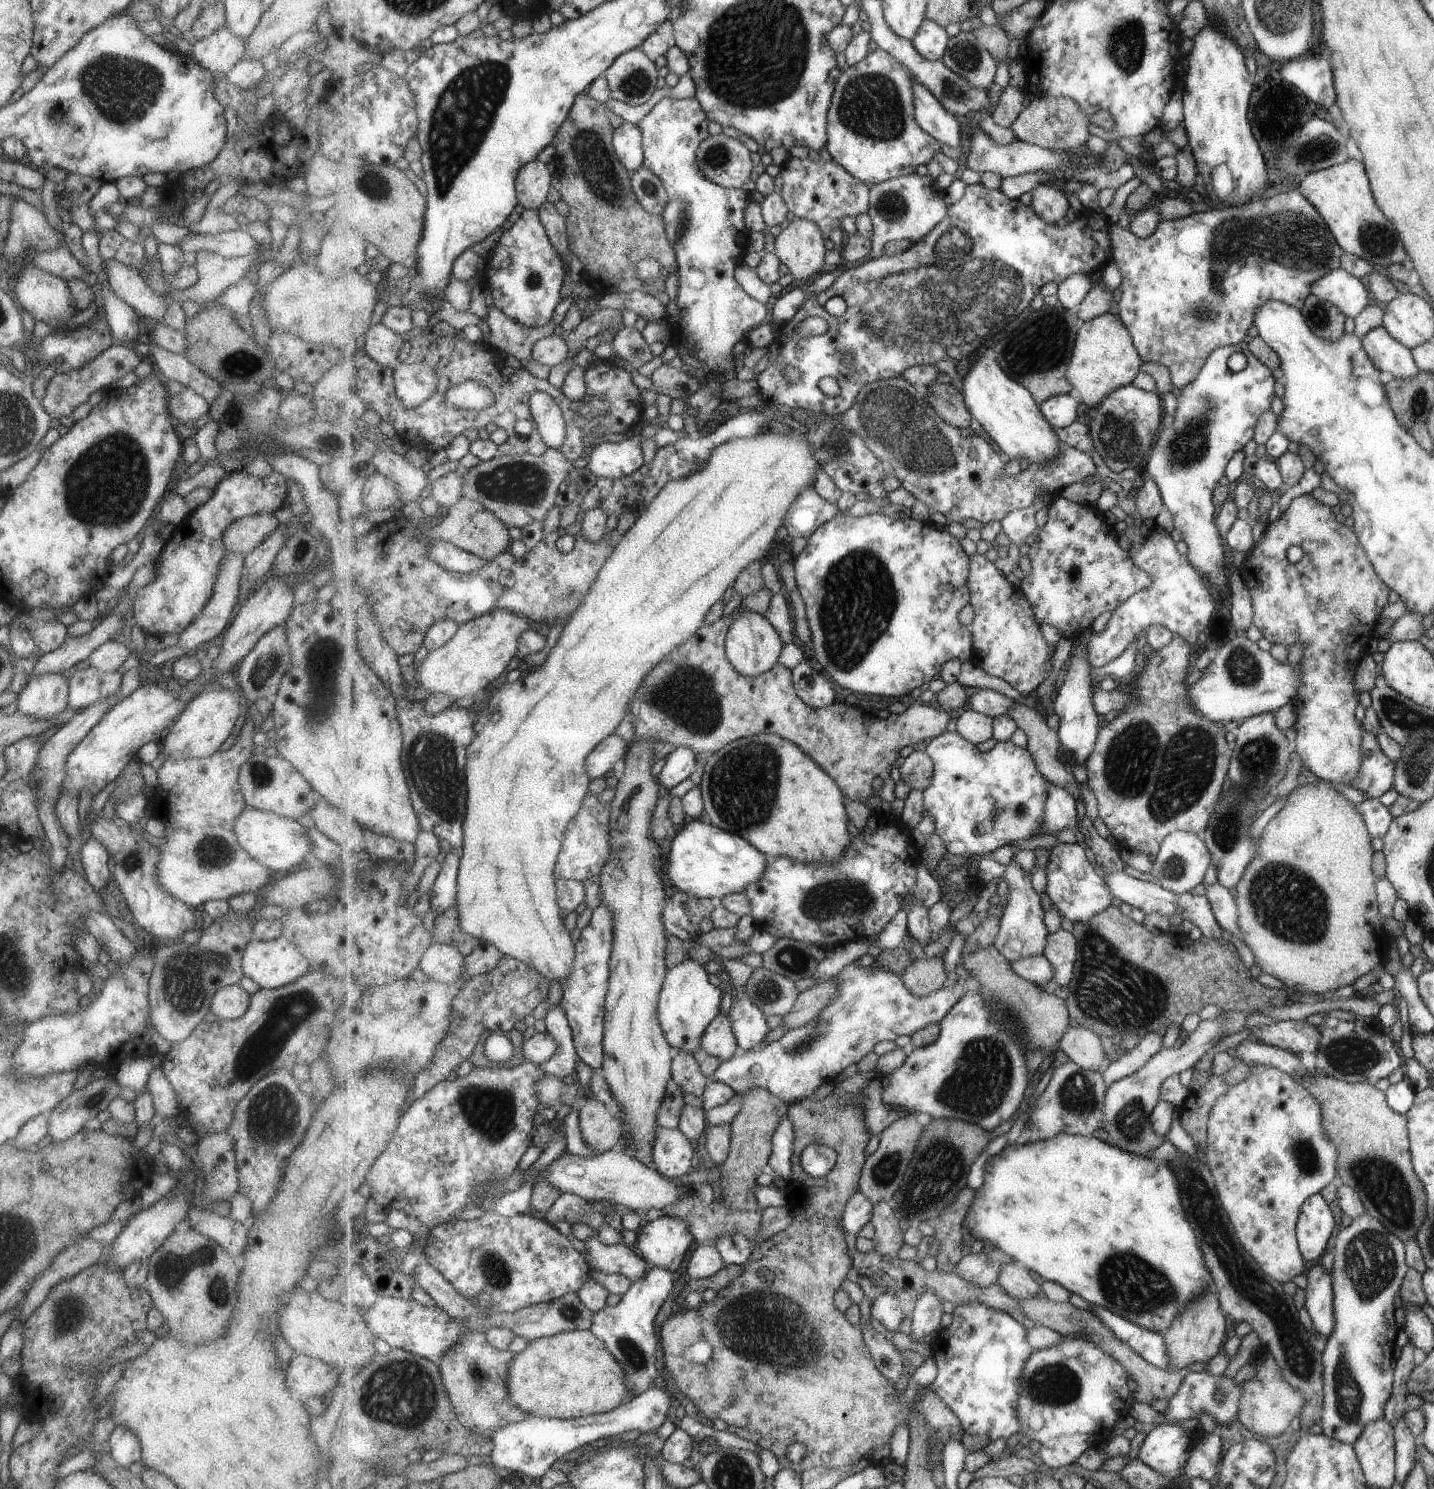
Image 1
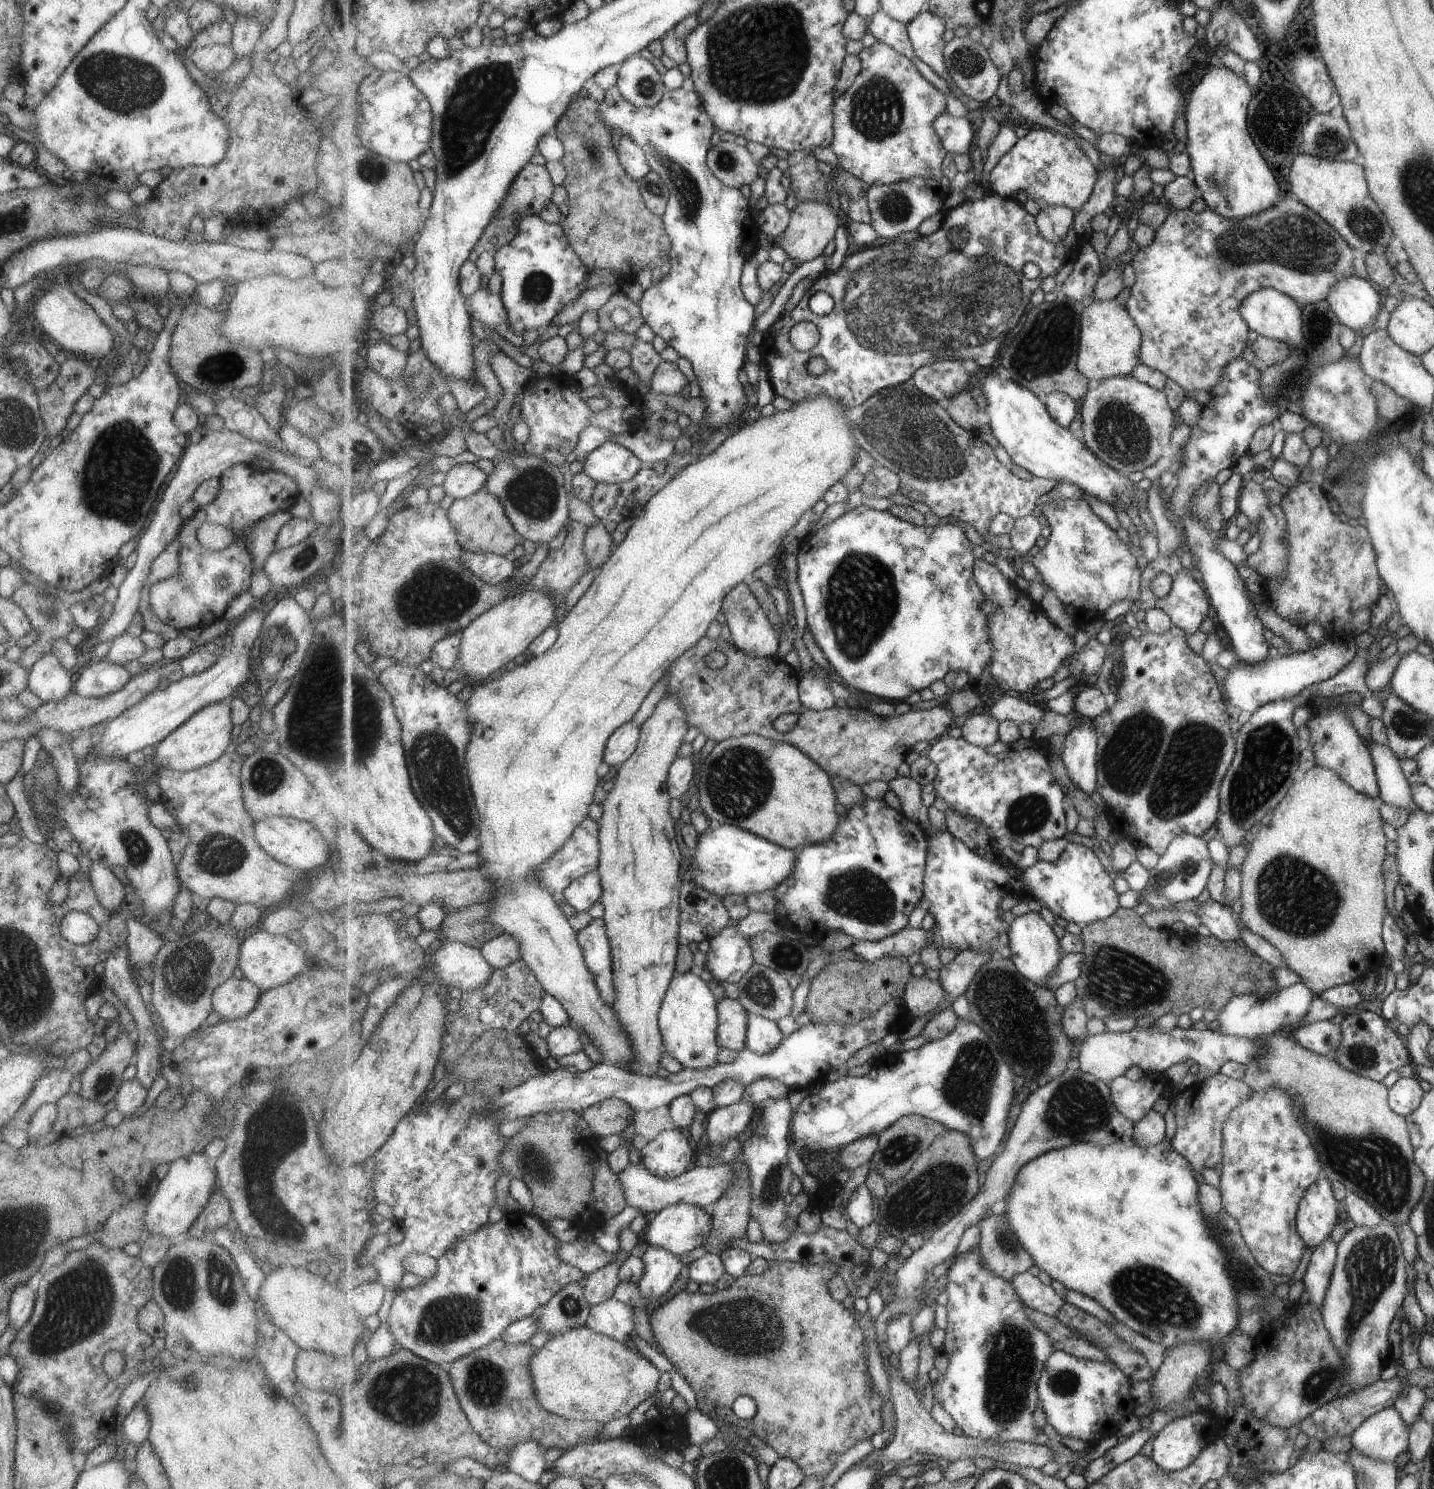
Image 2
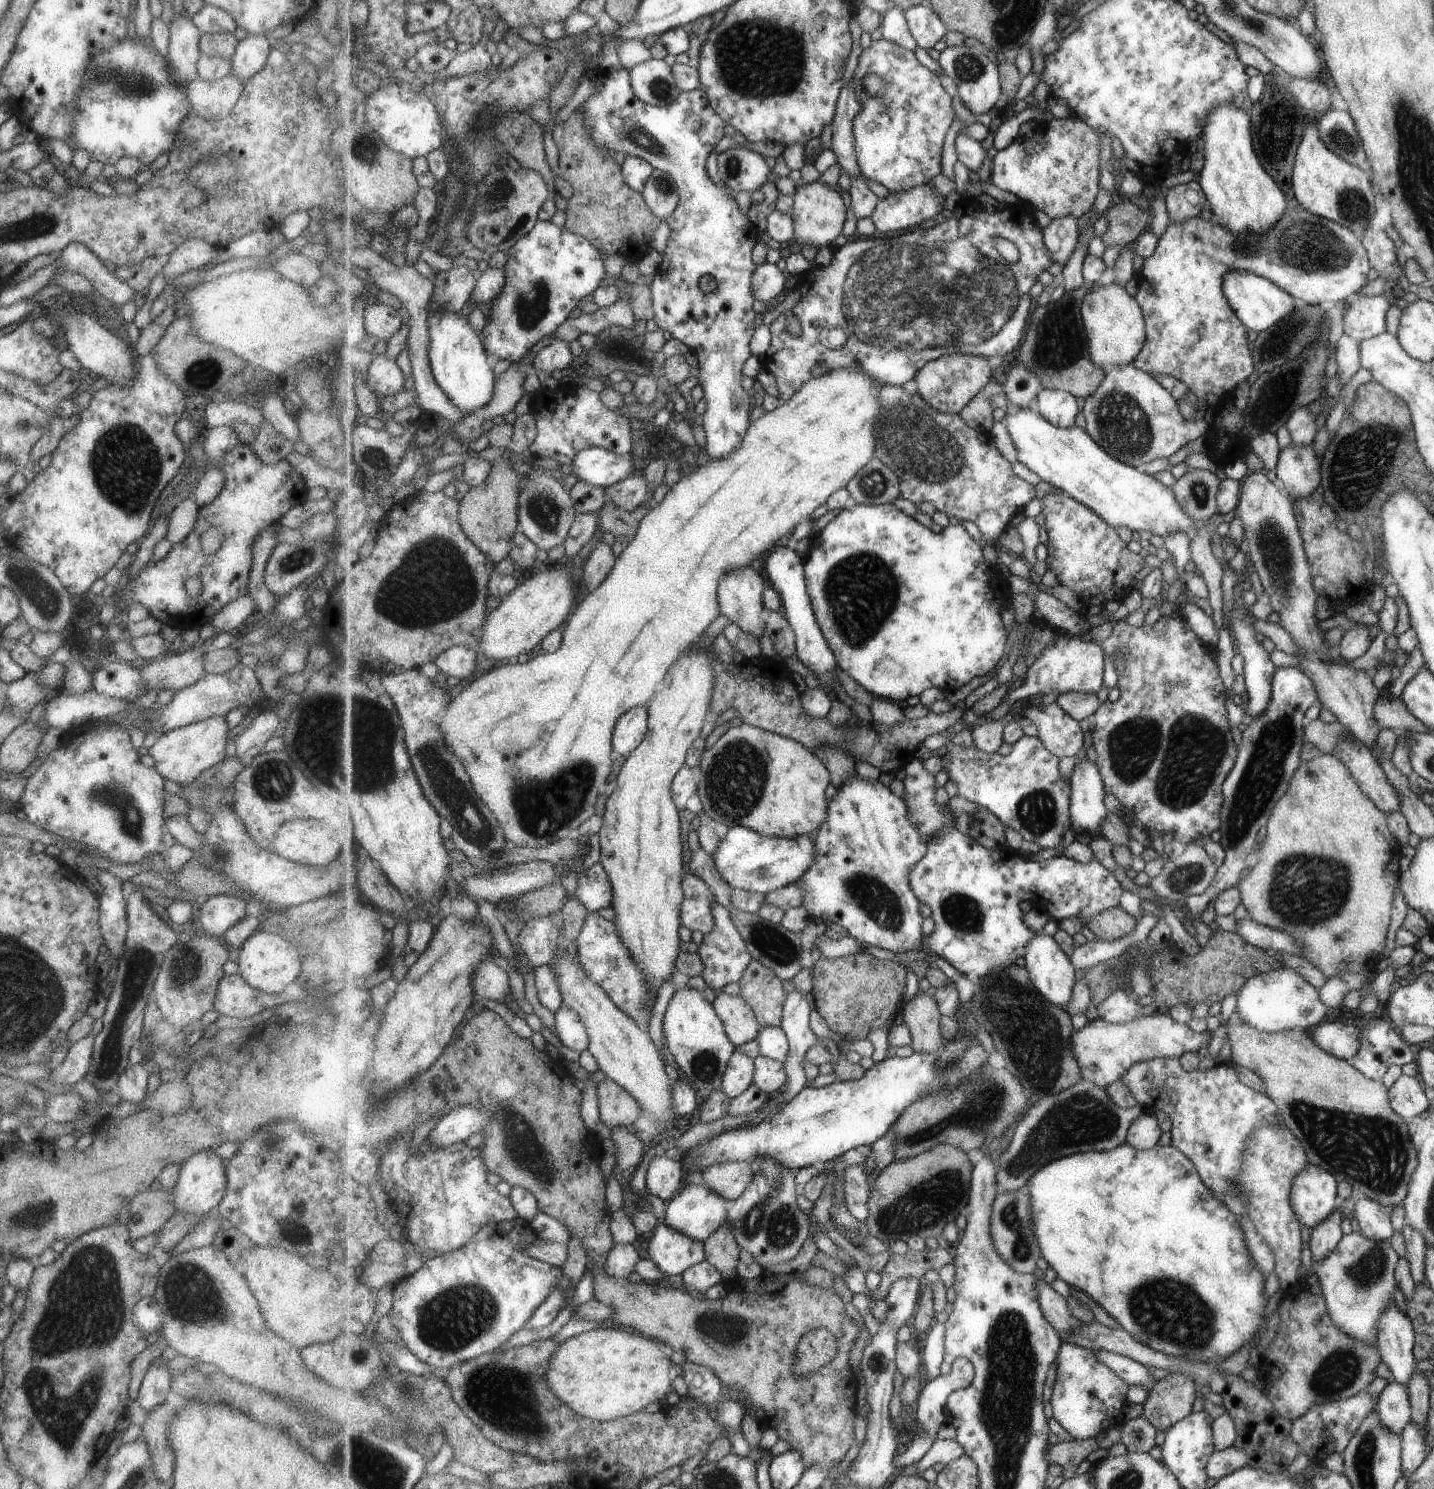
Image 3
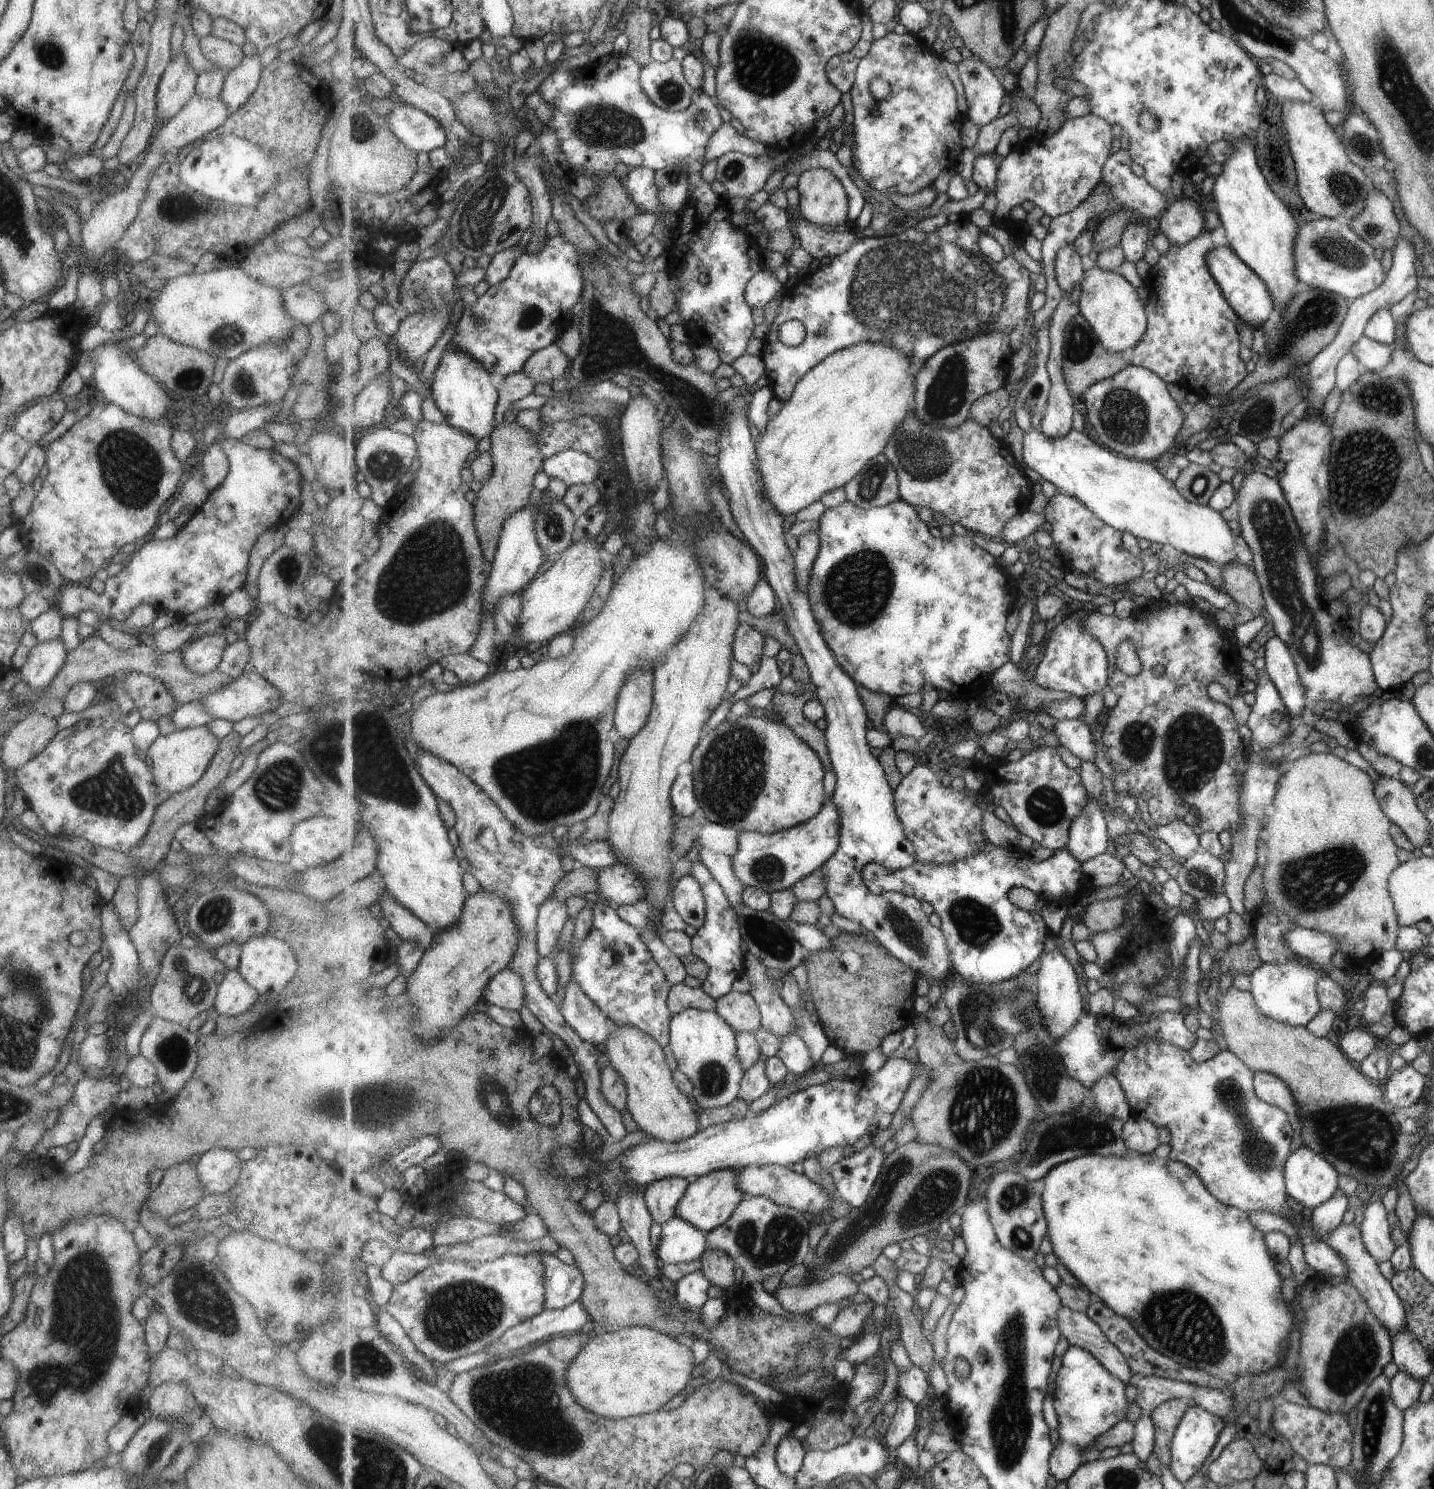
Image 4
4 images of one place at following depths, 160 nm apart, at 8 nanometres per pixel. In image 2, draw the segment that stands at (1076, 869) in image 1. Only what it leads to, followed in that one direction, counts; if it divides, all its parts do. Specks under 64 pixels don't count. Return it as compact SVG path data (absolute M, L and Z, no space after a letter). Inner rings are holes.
M946 826L945 829L935 831L928 828L929 834L929 855L926 860L926 871L924 876L924 898L922 903L926 903L927 911L935 916L935 922L930 930L907 927L893 936L880 941L854 941L849 949L862 959L876 961L885 957L897 957L907 959L909 956L918 953L932 943L940 950L953 948L957 954L961 954L967 949L973 949L982 953L989 953L997 944L997 938L1001 932L1009 934L1010 928L1003 922L1001 911L1001 898L1007 894L1015 896L1022 892L1029 892L1031 896L1040 901L1046 908L1051 910L1054 916L1064 918L1068 922L1074 922L1080 926L1094 923L1095 921L1109 918L1119 906L1119 892L1115 890L1115 880L1107 872L1105 866L1101 864L1099 856L1091 848L1081 844L1069 843L1067 850L1054 861L1037 862L1021 869L1008 861L1003 863L987 860L986 857L976 853L970 845L956 837Z

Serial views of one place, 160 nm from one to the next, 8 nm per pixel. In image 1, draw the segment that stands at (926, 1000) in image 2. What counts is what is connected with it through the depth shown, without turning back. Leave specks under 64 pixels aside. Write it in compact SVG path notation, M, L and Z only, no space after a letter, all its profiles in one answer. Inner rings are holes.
M943 957L915 959L911 968L903 974L907 988L915 993L915 996L928 997L934 992L945 987L947 972Z

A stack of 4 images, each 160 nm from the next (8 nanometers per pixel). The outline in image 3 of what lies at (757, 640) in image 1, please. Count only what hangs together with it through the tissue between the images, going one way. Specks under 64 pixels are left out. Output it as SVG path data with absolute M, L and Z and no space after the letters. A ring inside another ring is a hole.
M751 565L734 568L722 576L718 588L720 610L733 623L737 623L748 633L755 635L759 640L765 635L767 608L764 604L765 580L759 571Z

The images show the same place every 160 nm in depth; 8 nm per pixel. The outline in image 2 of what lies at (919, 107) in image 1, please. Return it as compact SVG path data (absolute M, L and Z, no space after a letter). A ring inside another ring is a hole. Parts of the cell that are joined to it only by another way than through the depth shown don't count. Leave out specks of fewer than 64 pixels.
M945 112L935 120L934 127L943 139L943 146L952 154L969 154L971 144L977 140L977 132L965 117L956 118Z

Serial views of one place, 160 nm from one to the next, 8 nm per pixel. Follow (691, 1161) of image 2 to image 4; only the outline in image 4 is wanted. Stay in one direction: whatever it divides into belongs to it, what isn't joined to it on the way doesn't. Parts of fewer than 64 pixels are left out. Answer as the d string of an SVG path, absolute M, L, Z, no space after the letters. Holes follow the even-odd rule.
M667 1177L647 1187L646 1203L653 1215L654 1222L663 1226L678 1214L678 1204L686 1195L693 1179Z

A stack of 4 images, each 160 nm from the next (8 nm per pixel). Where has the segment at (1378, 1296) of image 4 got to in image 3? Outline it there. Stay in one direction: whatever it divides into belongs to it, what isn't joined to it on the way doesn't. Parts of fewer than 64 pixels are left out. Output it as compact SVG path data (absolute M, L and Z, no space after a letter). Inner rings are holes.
M1394 1302L1389 1303L1378 1318L1375 1345L1394 1380L1405 1386L1415 1371L1416 1361L1411 1353L1413 1342L1414 1327L1411 1321L1397 1309Z

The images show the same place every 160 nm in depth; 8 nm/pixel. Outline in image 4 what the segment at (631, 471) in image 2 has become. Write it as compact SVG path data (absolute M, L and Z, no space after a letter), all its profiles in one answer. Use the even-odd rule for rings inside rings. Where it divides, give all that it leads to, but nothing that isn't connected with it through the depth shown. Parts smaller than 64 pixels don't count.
M566 449L546 458L542 468L543 472L551 479L559 479L566 482L569 486L576 484L589 484L593 483L596 478L601 478L601 464L594 456L587 453L578 452L572 449Z

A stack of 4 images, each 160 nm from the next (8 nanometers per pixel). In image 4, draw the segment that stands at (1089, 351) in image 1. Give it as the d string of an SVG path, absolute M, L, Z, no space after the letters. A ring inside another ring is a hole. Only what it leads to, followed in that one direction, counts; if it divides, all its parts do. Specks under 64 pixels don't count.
M1094 265L1081 282L1080 313L1091 323L1103 346L1111 352L1133 348L1147 332L1147 311L1137 288L1121 274Z

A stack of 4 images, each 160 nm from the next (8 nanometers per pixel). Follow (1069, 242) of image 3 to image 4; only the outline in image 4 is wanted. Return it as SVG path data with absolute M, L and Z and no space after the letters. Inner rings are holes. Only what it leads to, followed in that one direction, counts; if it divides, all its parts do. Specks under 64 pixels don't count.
M1073 243L1060 249L1056 258L1056 275L1063 293L1070 293L1084 279L1086 270L1081 257Z

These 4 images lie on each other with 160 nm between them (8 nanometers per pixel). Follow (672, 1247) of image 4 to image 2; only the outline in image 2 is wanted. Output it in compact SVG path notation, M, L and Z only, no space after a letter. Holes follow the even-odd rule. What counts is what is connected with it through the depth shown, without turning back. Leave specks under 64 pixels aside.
M706 1244L686 1255L677 1256L665 1247L649 1246L643 1254L646 1271L638 1282L639 1288L648 1301L663 1296L673 1286L673 1282L679 1278L685 1266L689 1266L707 1253Z

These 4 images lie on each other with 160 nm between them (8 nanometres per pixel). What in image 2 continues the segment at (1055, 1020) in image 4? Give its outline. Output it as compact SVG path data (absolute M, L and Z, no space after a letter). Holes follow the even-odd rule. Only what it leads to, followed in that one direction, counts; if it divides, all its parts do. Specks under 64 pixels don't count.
M1024 907L1017 909L1017 918L1009 926L1007 935L1011 948L1010 958L1014 960L1023 976L1030 978L1035 984L1044 986L1066 954L1060 947L1061 941L1057 938L1055 930L1043 920L1043 916L1037 912L1027 912L1025 909Z

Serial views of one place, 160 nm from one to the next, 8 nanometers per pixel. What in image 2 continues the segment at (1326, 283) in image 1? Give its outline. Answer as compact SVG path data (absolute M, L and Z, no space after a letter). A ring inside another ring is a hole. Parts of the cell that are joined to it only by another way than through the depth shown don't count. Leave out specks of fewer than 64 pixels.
M1353 275L1342 278L1330 288L1325 299L1343 327L1364 335L1371 332L1379 310L1379 296L1369 282Z

